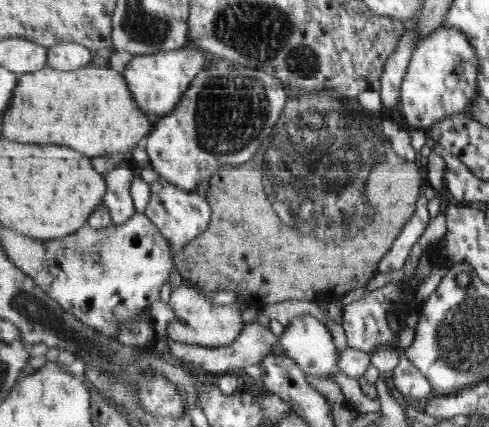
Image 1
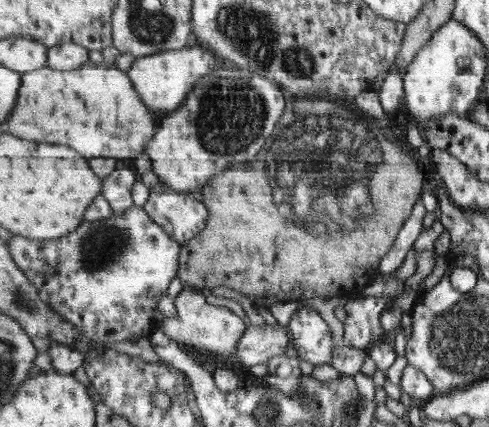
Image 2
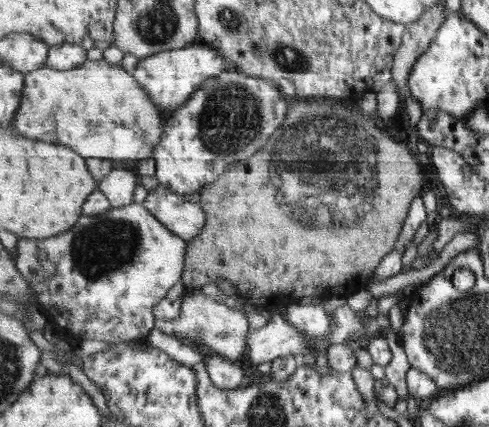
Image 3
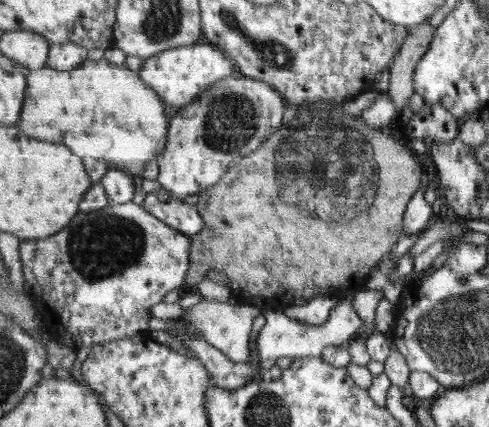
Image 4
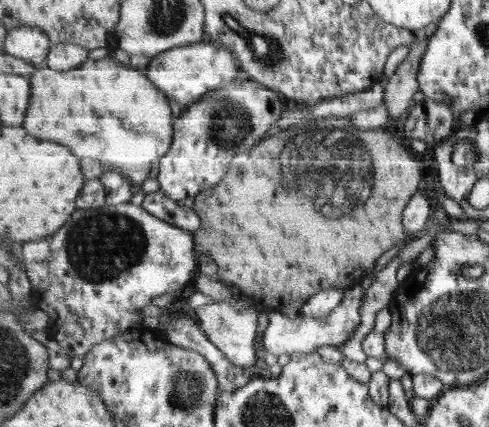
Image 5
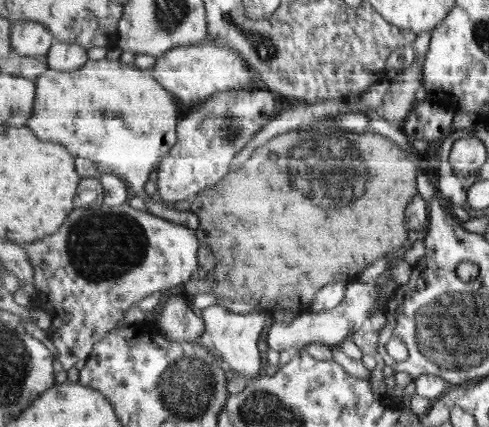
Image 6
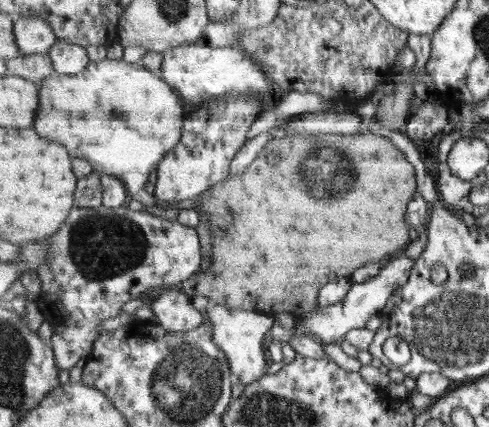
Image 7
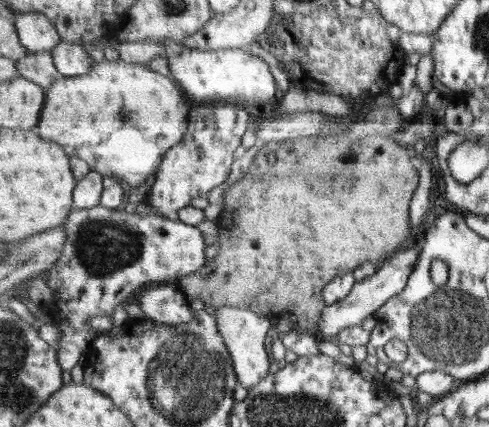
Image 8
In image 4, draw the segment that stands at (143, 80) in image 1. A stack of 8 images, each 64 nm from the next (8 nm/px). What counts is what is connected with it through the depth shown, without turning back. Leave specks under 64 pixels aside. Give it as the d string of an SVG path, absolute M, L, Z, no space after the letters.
M197 42L191 46L173 48L159 55L145 59L138 74L163 98L167 106L186 107L199 98L211 85L238 73L233 60L217 46L206 42Z

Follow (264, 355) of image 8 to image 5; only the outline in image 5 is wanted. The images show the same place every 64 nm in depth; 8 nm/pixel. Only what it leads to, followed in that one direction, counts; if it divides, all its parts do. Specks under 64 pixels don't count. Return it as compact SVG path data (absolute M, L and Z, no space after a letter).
M214 302L201 305L192 311L192 315L201 324L203 333L209 340L218 346L229 360L241 367L255 367L257 352L255 352L255 338L259 328L259 315L262 312L257 306L246 307L244 310L237 310L231 304Z

